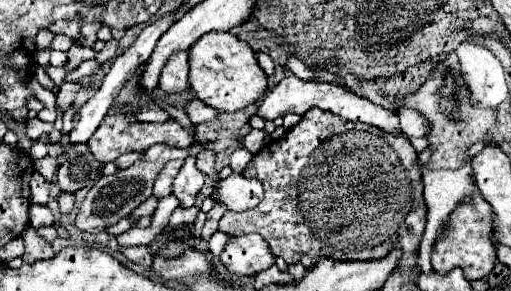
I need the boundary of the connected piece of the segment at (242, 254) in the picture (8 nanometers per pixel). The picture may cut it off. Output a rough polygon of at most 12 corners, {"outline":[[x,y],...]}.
{"outline":[[260,235],[230,237],[222,265],[238,275],[256,275],[274,265]]}

